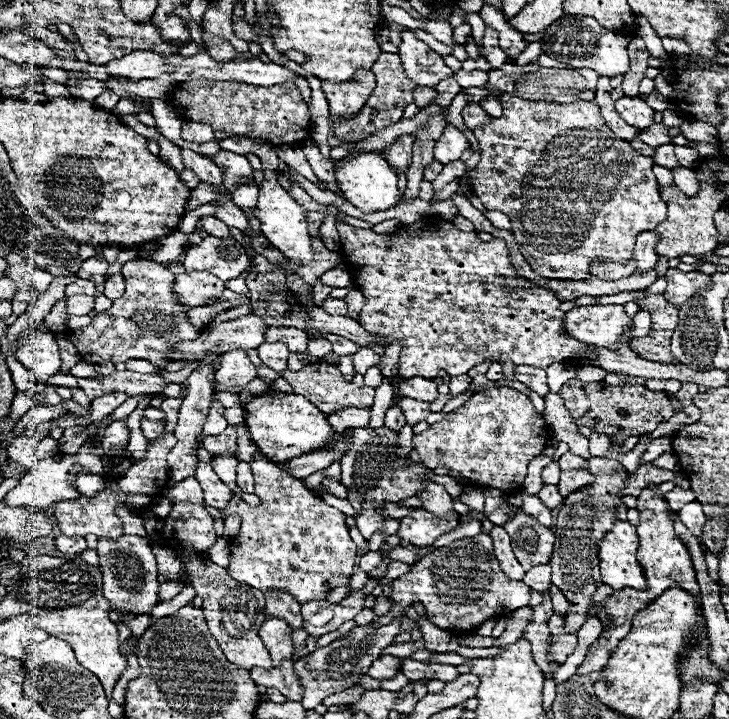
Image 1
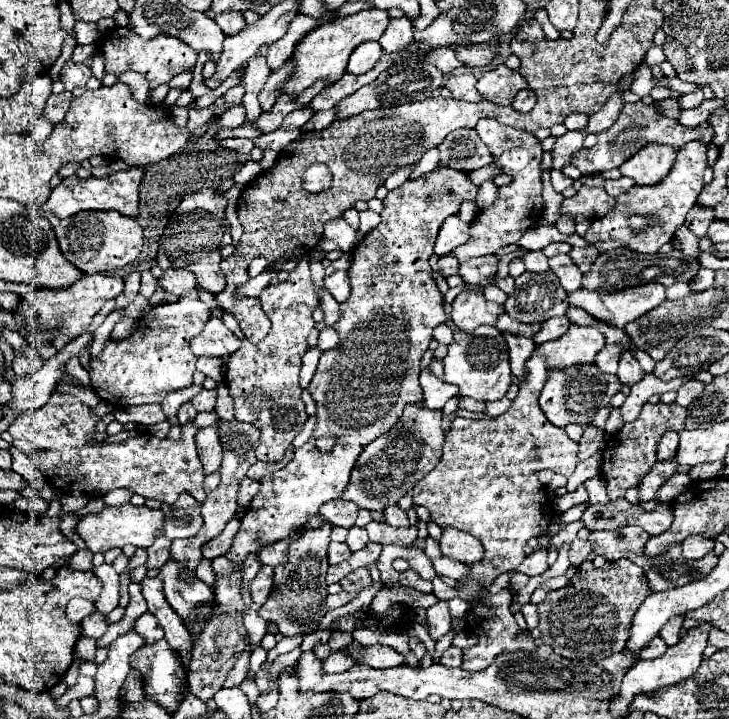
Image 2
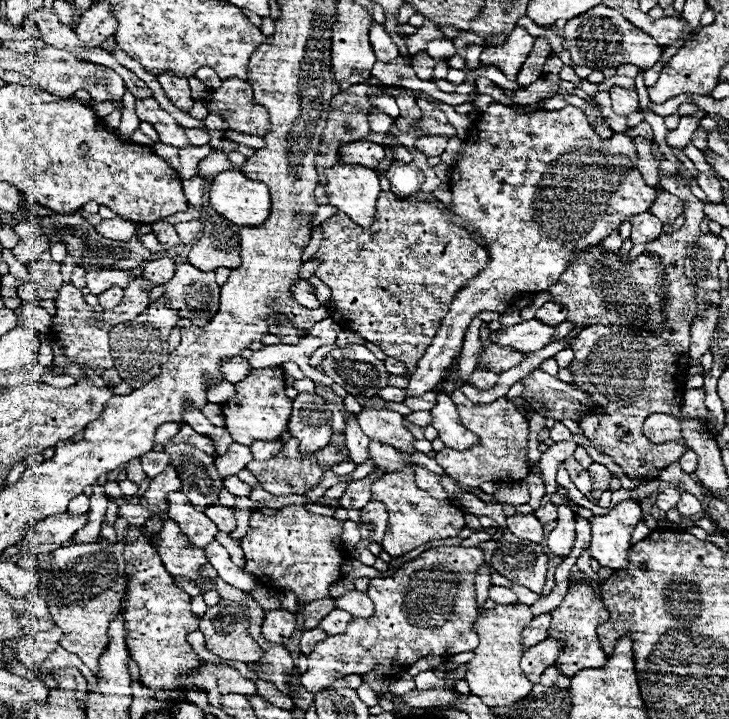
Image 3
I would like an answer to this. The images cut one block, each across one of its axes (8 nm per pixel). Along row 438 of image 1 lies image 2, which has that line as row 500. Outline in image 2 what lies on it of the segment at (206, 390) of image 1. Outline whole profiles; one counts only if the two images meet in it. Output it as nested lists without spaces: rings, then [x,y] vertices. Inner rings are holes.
[[[182,492],[178,500],[168,508],[164,518],[164,536],[168,540],[176,538],[192,538],[202,528],[200,502],[188,492]]]

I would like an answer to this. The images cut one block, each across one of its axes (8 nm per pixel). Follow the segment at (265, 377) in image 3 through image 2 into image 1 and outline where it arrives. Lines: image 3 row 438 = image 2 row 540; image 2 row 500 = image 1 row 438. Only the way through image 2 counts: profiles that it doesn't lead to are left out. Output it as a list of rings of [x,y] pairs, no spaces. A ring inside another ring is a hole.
[[[276,390],[258,394],[258,396],[254,396],[254,400],[250,400],[244,406],[244,424],[246,424],[254,444],[260,448],[260,452],[266,458],[272,458],[274,462],[284,462],[284,460],[296,458],[300,454],[318,450],[334,434],[326,416],[316,406],[312,406],[312,402],[304,400],[298,394],[284,394],[284,392],[276,392]]]

